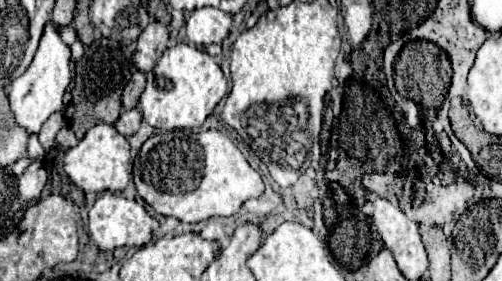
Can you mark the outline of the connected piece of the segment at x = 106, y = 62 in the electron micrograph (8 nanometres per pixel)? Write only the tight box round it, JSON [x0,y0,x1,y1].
[64,38,132,140]

